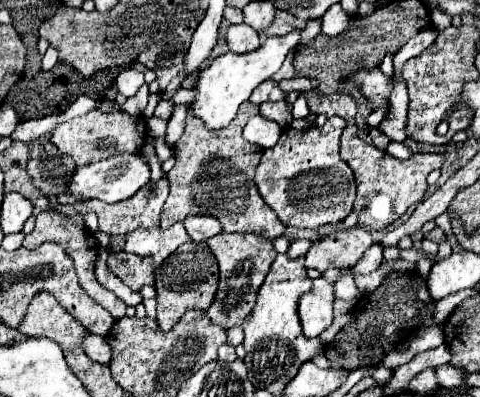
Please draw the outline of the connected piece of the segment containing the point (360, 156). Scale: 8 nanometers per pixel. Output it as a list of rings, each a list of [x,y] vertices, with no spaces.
[[[294,77],[294,79],[282,79],[278,83],[282,91],[300,91],[304,89],[308,93],[308,105],[312,105],[312,113],[328,113],[328,115],[340,115],[346,119],[346,129],[340,139],[340,157],[350,165],[354,171],[356,183],[358,183],[358,193],[354,201],[354,213],[358,215],[358,225],[360,227],[370,227],[370,229],[386,229],[392,221],[396,221],[400,215],[406,213],[410,205],[416,205],[424,199],[426,195],[426,177],[432,169],[440,169],[444,163],[442,153],[414,153],[408,159],[396,159],[388,155],[386,151],[376,149],[374,145],[364,143],[358,139],[356,131],[356,103],[350,95],[346,93],[332,93],[328,97],[316,97],[314,89],[310,85],[310,79],[306,77]]]

